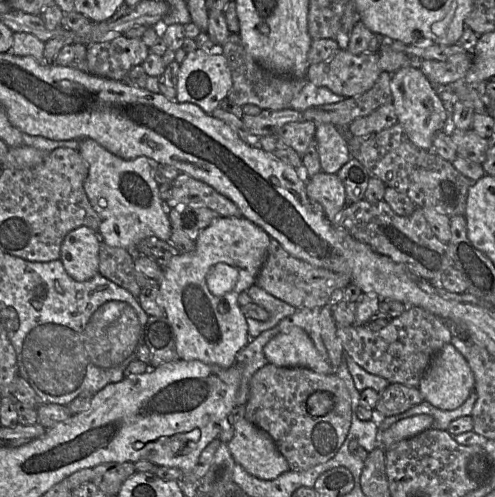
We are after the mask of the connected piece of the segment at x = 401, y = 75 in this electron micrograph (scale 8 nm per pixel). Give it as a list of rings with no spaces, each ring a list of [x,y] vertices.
[[[406,66],[393,73],[390,88],[398,123],[417,147],[433,151],[434,135],[450,125],[450,118],[438,94],[438,89],[416,66]]]

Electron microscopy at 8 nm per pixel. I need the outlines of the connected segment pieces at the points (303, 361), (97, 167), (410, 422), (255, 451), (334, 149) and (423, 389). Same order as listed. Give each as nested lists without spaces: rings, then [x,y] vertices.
[[[299,327],[289,328],[273,337],[264,347],[264,356],[269,364],[278,367],[305,367],[321,374],[336,372]]]
[[[88,138],[79,141],[78,151],[88,165],[84,190],[99,217],[101,242],[126,249],[135,258],[140,255],[136,246],[141,240],[148,237],[170,240],[171,222],[154,180],[153,159],[140,156],[125,160]]]
[[[427,414],[415,415],[402,419],[381,434],[379,434],[378,430],[378,445],[383,449],[387,449],[394,443],[412,438],[431,429],[433,423],[434,418]]]
[[[241,418],[235,424],[234,436],[227,446],[235,463],[259,479],[273,480],[290,470],[287,460],[279,452],[270,435],[245,418]]]
[[[333,124],[317,125],[315,141],[322,172],[336,174],[351,158],[348,138]]]
[[[446,344],[434,356],[418,386],[424,401],[441,410],[460,407],[474,391],[475,378],[466,358]]]

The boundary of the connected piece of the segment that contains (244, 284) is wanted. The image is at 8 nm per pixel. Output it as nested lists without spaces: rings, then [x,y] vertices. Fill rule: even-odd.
[[[219,217],[199,233],[193,252],[179,254],[162,267],[163,278],[158,285],[157,302],[172,326],[180,359],[198,360],[221,368],[229,368],[235,364],[237,354],[250,340],[248,324],[238,304],[238,297],[256,283],[270,241],[271,237],[262,228],[244,217]]]

